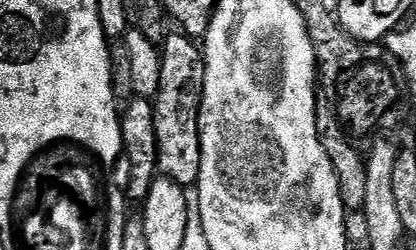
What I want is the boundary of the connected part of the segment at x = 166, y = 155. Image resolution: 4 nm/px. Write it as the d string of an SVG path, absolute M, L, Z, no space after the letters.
M184 34L166 35L161 52L161 81L155 97L155 134L157 135L157 172L164 179L189 190L201 173L199 110L205 82L205 53Z

